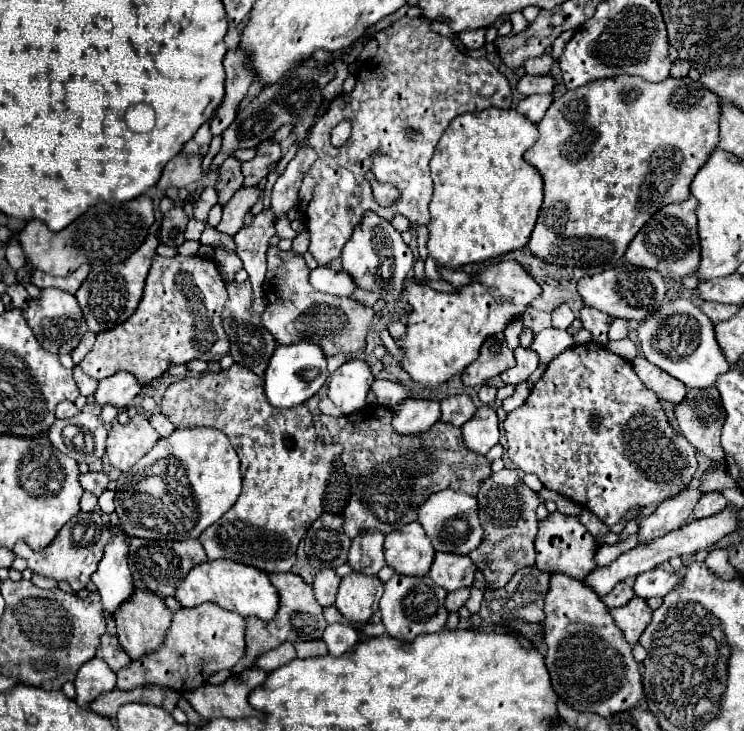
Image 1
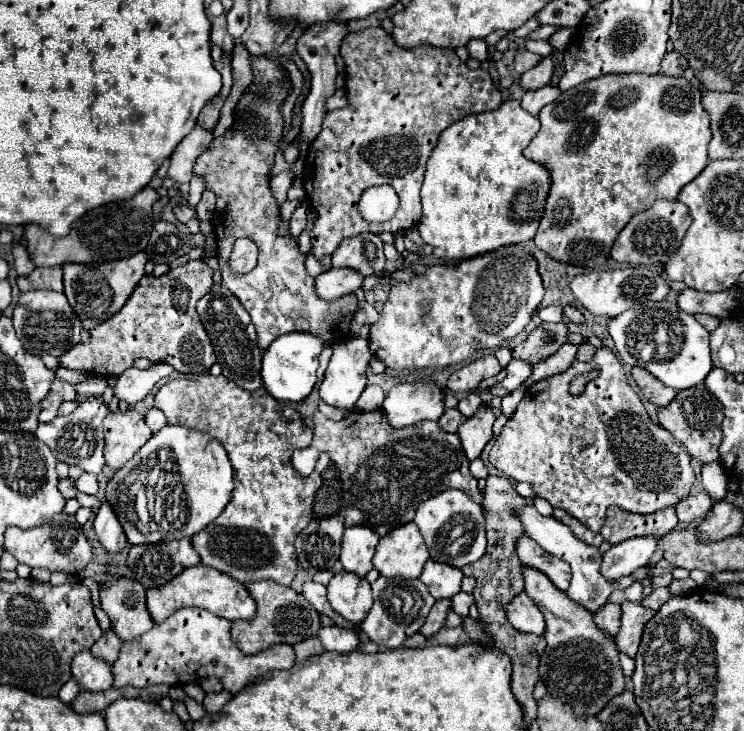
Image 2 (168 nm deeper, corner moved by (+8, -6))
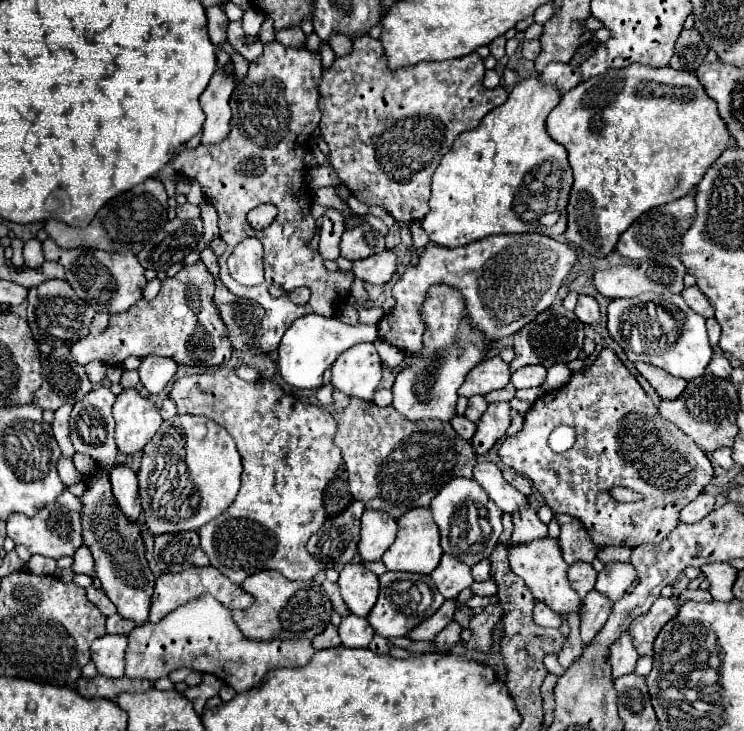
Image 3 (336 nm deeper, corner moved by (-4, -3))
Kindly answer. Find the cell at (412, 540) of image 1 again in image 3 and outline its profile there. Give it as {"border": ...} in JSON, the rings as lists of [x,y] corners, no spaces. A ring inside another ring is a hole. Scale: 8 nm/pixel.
{"border":[[[414,508],[410,512],[406,512],[400,520],[398,520],[398,534],[396,540],[392,542],[392,546],[384,552],[382,562],[388,570],[402,570],[402,572],[418,572],[418,574],[430,574],[442,556],[442,548],[440,548],[440,534],[438,528],[432,520],[432,512],[430,508]]]}

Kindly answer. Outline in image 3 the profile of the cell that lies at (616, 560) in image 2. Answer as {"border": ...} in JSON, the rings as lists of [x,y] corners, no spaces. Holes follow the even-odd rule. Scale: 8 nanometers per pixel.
{"border":[[[616,562],[616,564],[606,564],[602,572],[598,572],[598,582],[596,590],[604,592],[610,600],[618,600],[626,588],[636,580],[636,568],[632,568],[630,562]]]}

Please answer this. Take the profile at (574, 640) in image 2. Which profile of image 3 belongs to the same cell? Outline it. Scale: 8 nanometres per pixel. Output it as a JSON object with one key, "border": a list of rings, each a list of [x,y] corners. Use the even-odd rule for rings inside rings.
{"border":[[[542,538],[542,540],[534,540],[528,544],[520,544],[520,546],[512,546],[510,548],[510,568],[514,574],[518,574],[528,590],[532,592],[532,596],[540,602],[544,602],[546,606],[550,606],[554,612],[558,612],[560,616],[564,614],[578,614],[582,608],[582,598],[570,588],[570,584],[566,582],[566,570],[568,564],[562,558],[560,546],[556,546],[556,540],[552,538]]]}

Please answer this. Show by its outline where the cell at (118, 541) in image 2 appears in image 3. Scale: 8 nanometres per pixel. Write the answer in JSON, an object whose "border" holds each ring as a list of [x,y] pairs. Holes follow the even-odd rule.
{"border":[[[114,466],[110,472],[110,482],[112,482],[112,494],[116,498],[116,504],[128,520],[136,522],[140,514],[140,500],[138,500],[138,480],[136,472],[128,466]]]}

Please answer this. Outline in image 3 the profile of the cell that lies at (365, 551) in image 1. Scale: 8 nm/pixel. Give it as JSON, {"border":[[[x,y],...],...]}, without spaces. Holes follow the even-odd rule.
{"border":[[[366,510],[362,514],[362,530],[358,542],[358,556],[362,562],[376,562],[384,550],[394,542],[396,520],[380,510]]]}

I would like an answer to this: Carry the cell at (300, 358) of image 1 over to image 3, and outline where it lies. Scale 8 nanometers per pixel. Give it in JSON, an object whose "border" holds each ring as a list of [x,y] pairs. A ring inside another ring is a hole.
{"border":[[[306,314],[300,320],[294,320],[292,326],[286,330],[280,346],[278,346],[278,370],[284,382],[300,390],[314,390],[322,386],[322,374],[326,368],[334,364],[340,352],[348,350],[358,342],[374,342],[378,338],[376,326],[356,324],[348,326],[338,318],[326,318],[320,314]]]}

